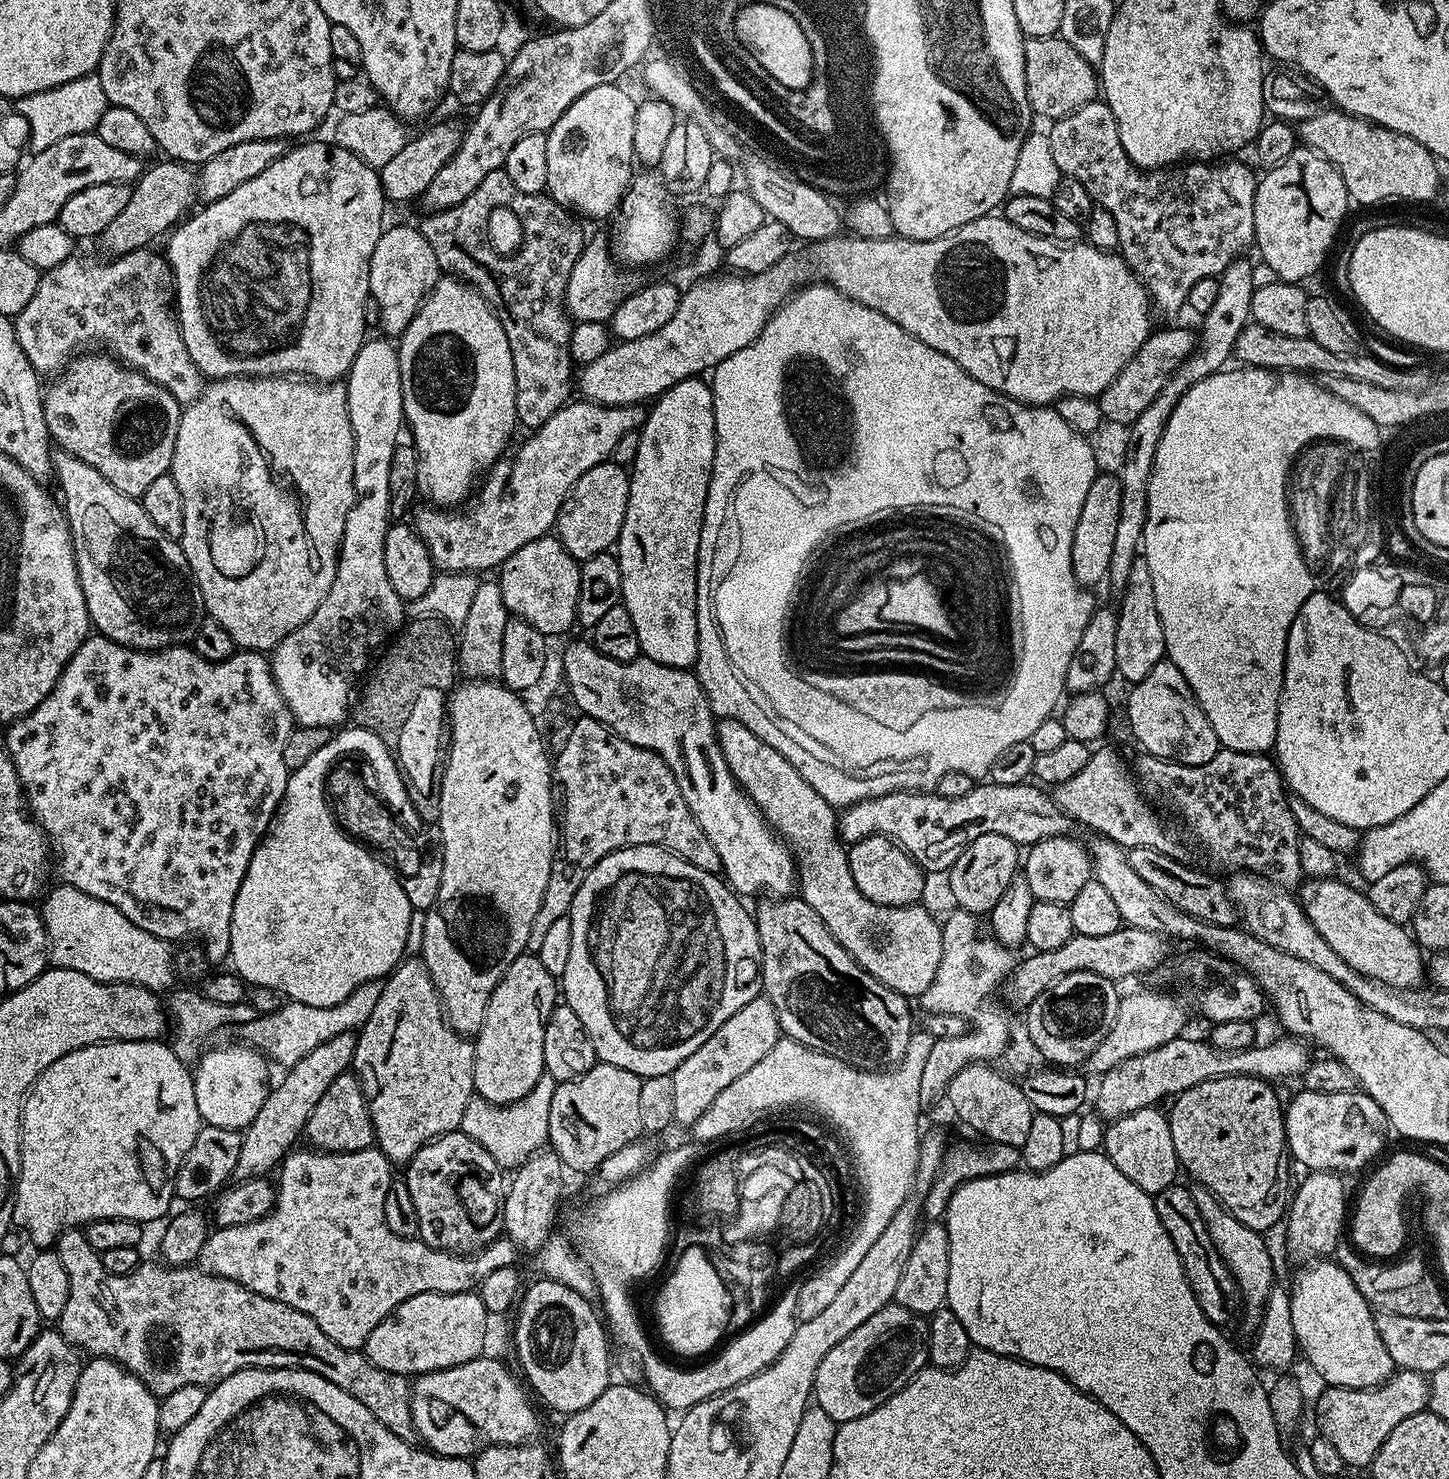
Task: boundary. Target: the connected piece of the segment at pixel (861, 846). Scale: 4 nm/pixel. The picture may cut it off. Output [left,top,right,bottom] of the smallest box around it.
[847,836,926,908]

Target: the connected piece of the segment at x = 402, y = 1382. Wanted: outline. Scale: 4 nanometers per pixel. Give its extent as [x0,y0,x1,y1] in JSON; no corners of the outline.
[54,1228,417,1442]

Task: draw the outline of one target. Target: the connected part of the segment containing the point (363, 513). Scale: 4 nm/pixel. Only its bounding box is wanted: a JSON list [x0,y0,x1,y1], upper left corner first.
[270,339,406,729]

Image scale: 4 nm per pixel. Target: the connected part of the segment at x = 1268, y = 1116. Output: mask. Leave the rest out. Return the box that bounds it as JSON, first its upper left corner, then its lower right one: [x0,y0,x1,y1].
[1167,1076,1290,1234]

